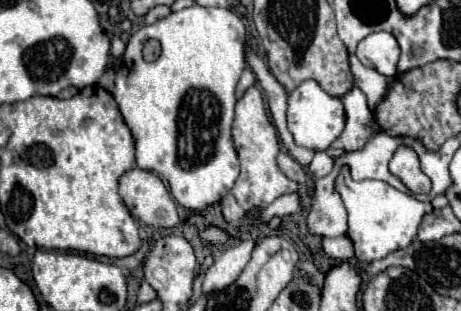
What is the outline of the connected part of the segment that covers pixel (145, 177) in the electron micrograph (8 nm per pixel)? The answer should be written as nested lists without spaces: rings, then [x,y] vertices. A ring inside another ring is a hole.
[[[141,168],[125,172],[119,178],[119,196],[123,198],[131,216],[143,224],[155,228],[179,226],[177,206],[157,174]]]

